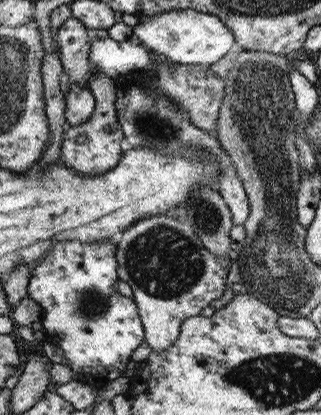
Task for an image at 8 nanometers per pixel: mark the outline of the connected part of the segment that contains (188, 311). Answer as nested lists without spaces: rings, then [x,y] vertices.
[[[174,213],[142,217],[119,238],[116,257],[120,280],[132,288],[145,325],[146,343],[152,352],[162,352],[176,342],[181,325],[189,317],[201,314],[214,299],[222,297],[231,259],[212,253],[192,227],[183,226]]]

